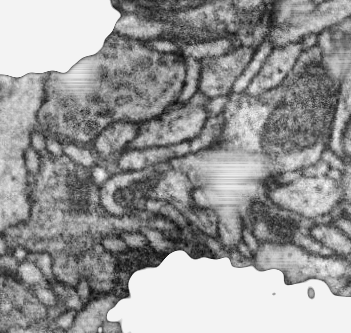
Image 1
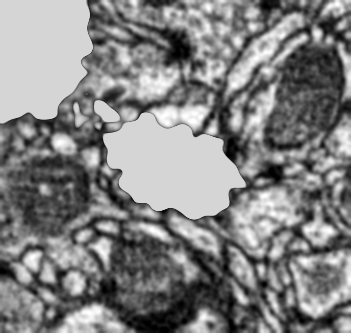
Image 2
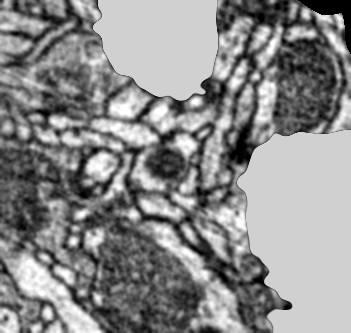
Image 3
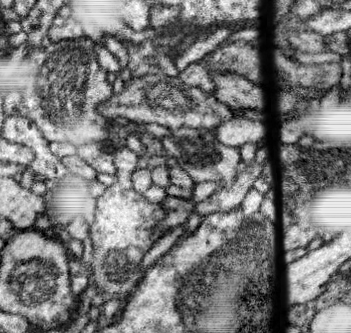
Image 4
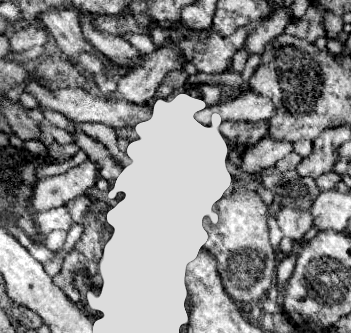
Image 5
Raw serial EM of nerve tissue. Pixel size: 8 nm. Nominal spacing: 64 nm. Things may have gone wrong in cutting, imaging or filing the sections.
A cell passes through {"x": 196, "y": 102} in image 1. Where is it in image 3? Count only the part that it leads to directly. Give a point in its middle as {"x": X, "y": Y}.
{"x": 169, "y": 113}

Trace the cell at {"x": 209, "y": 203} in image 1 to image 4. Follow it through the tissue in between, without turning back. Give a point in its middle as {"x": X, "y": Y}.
{"x": 177, "y": 176}

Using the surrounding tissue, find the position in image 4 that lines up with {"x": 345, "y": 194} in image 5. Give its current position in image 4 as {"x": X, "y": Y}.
{"x": 19, "y": 194}

